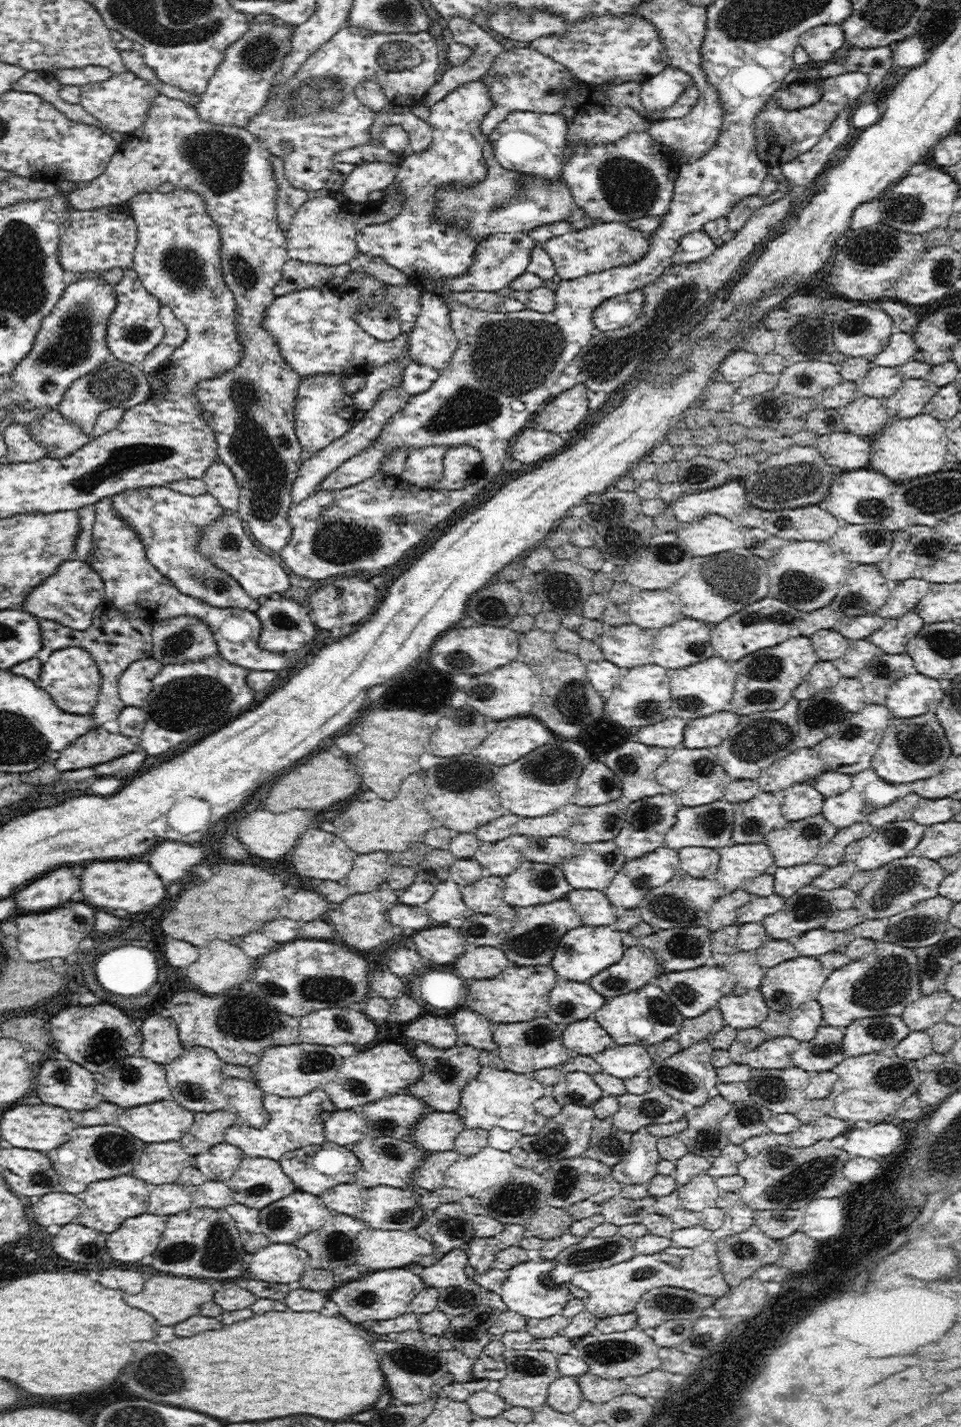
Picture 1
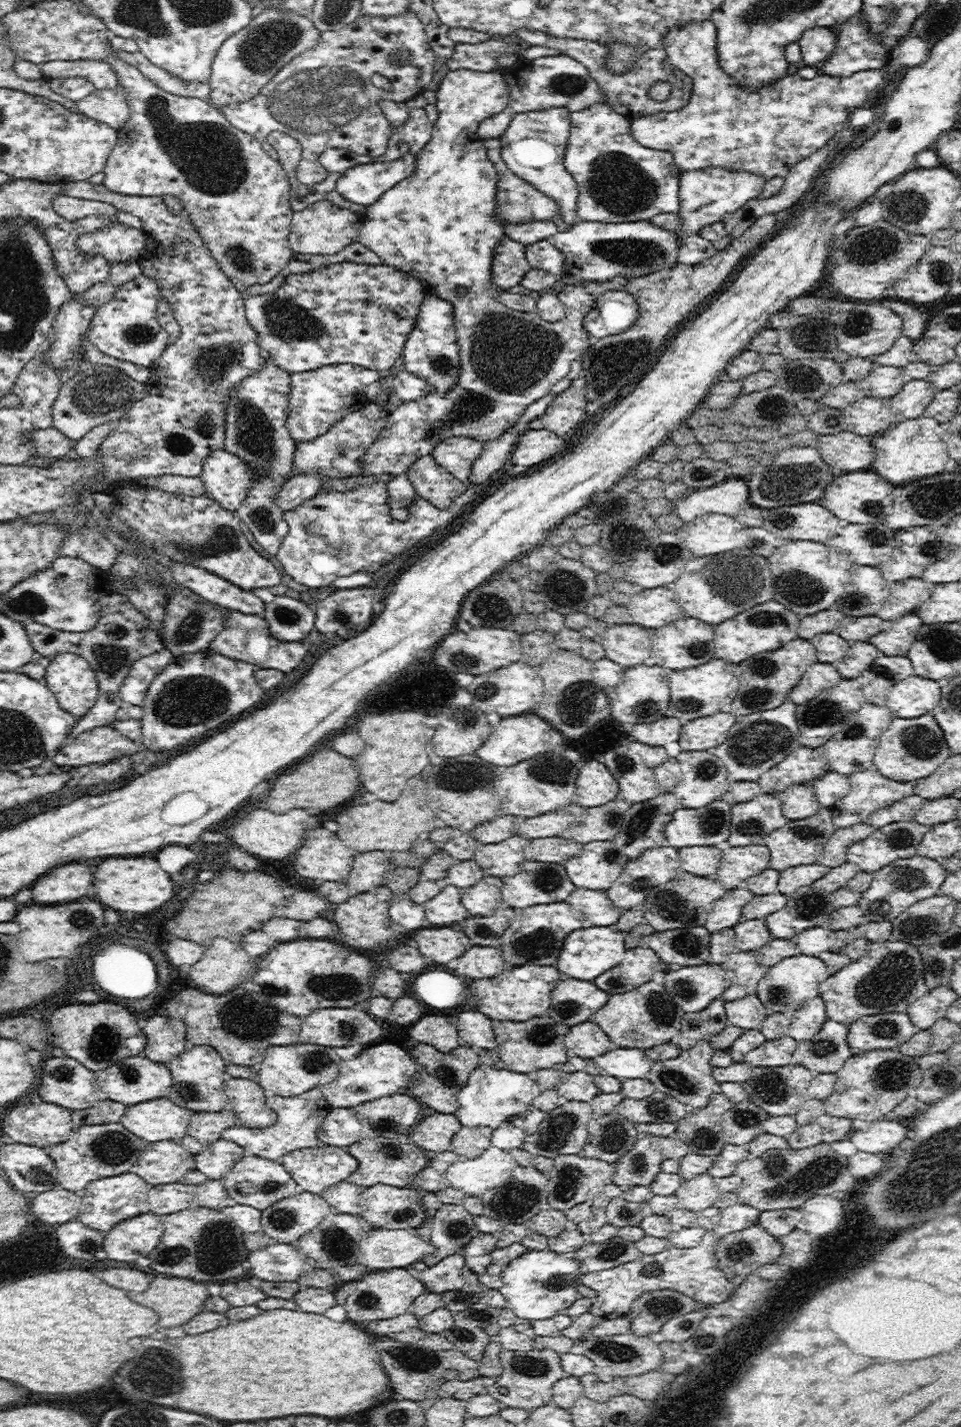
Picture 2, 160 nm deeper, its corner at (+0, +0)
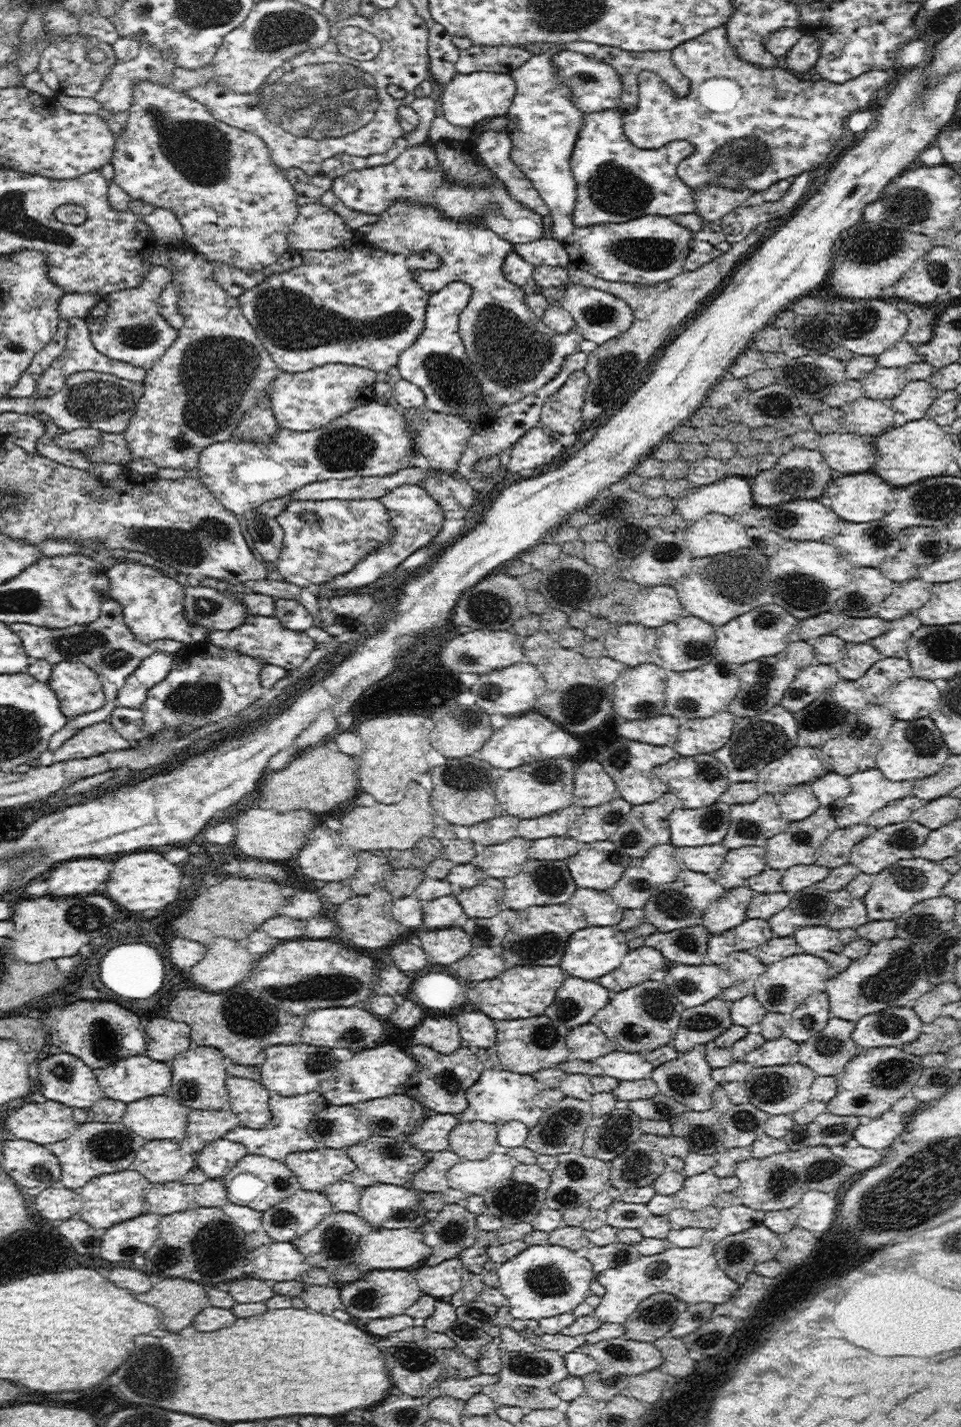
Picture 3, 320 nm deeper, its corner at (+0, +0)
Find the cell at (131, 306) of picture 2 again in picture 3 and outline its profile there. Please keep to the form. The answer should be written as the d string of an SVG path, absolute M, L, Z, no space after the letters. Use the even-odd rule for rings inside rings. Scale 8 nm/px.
M154 265L140 286L101 296L84 318L93 345L112 360L122 360L146 371L150 370L178 336L177 330L158 313L158 298L170 283L172 271L168 266Z

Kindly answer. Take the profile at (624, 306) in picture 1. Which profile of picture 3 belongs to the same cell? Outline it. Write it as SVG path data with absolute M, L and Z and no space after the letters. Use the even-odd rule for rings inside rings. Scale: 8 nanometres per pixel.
M568 283L560 304L575 320L575 330L583 336L583 340L592 340L598 345L626 332L634 320L633 311L624 299L605 290L588 288L580 284Z

